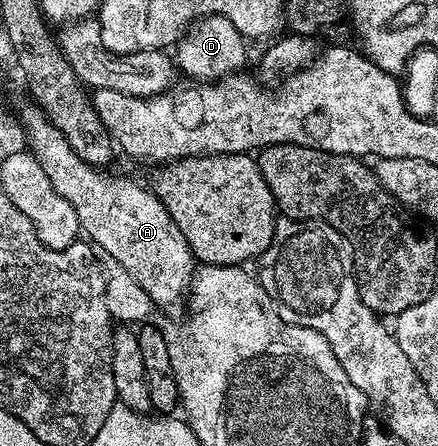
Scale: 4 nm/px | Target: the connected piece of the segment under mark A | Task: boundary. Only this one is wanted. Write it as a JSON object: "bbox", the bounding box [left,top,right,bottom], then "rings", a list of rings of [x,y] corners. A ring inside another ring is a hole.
{"bbox":[22,108,194,307],"rings":[[[38,108],[31,109],[22,114],[27,149],[36,157],[38,164],[42,164],[42,172],[50,176],[50,184],[54,184],[54,192],[70,200],[74,212],[78,212],[78,224],[87,241],[97,251],[105,255],[108,253],[116,261],[115,265],[126,271],[150,296],[153,307],[176,306],[179,302],[181,305],[192,285],[194,259],[190,244],[186,244],[186,236],[178,232],[178,224],[174,224],[170,212],[166,212],[164,205],[156,199],[147,185],[139,186],[134,179],[123,178],[120,174],[104,174],[108,172],[82,160],[78,152],[74,152],[63,132],[54,123],[48,121],[43,111]]]}

